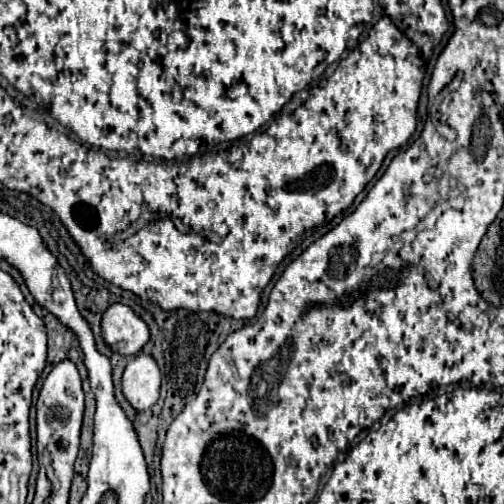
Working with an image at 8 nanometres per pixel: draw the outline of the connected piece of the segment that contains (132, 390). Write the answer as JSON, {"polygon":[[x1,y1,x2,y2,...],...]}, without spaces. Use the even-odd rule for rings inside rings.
{"polygon":[[138,353,124,369,122,393,136,411,150,409,160,393,160,369,150,355]]}

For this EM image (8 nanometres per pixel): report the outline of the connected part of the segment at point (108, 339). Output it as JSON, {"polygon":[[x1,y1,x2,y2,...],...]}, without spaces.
{"polygon":[[114,303,100,321,104,343,120,355,136,355,150,339,148,325,126,305]]}

